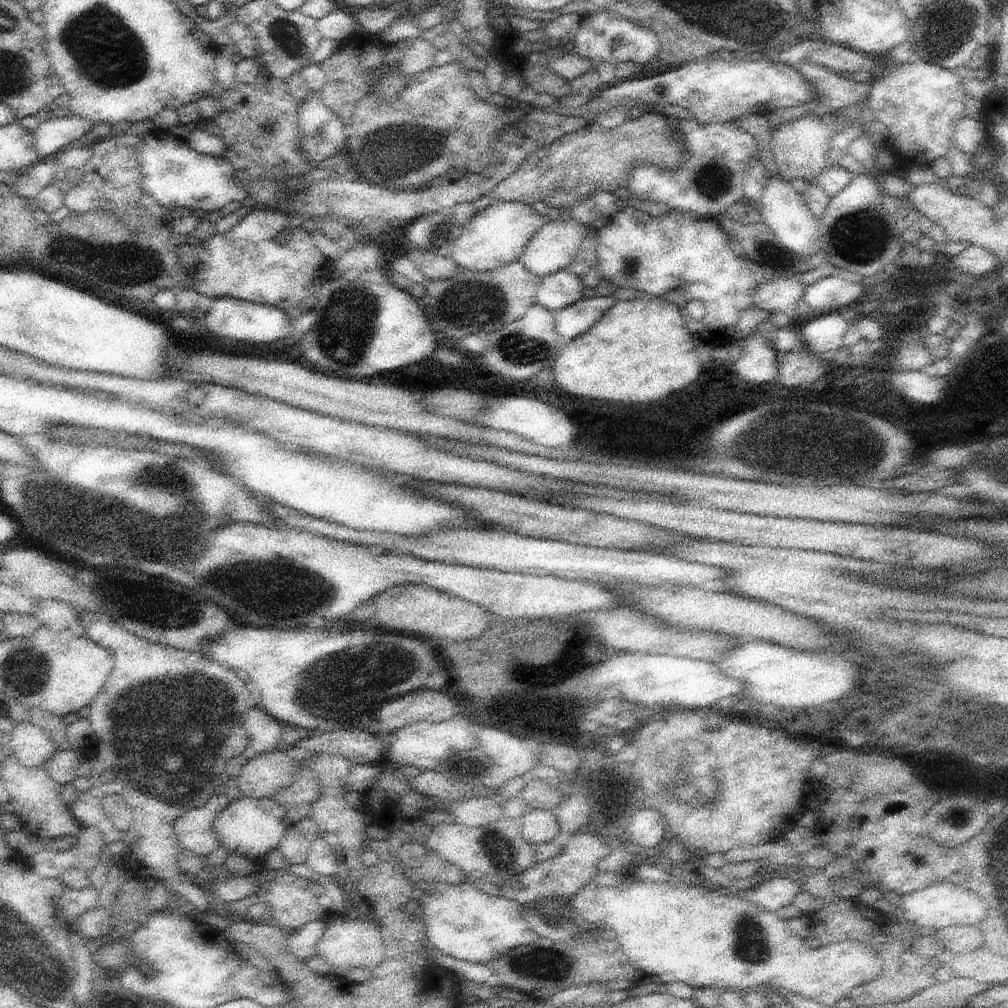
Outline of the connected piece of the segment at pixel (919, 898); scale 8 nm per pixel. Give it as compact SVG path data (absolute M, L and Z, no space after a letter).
M935 882L925 886L919 892L911 892L901 896L901 908L899 908L899 916L903 918L903 922L913 922L919 928L935 928L935 930L943 930L949 926L979 926L987 912L985 912L985 904L983 900L971 892L965 886L955 886L951 882Z

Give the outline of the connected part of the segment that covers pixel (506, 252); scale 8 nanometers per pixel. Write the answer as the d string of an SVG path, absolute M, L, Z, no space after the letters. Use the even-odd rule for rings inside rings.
M495 202L493 206L477 212L467 226L463 226L461 236L453 244L451 258L457 266L463 266L467 270L479 270L479 272L491 272L495 268L501 268L503 264L517 262L519 256L525 252L527 244L535 238L539 228L547 224L547 216L537 214L531 206L523 202Z

